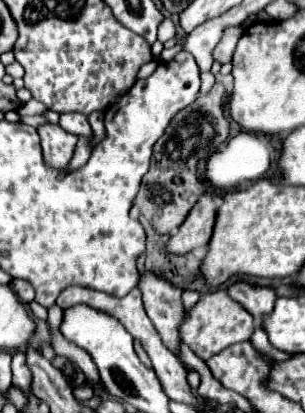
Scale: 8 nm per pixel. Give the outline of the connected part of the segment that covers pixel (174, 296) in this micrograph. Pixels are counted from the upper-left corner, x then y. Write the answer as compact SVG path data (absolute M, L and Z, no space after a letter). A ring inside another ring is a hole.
M148 270L140 274L138 288L142 292L142 302L144 302L148 318L156 326L164 344L174 354L178 354L178 344L180 344L178 326L180 326L182 310L184 310L180 300L180 290L172 286L160 274L154 274Z

